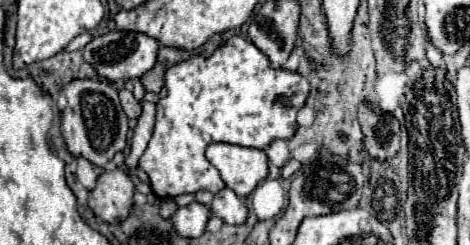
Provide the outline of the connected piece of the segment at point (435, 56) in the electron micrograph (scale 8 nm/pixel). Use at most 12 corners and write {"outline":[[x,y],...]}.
{"outline":[[424,34],[430,43],[426,50],[428,61],[434,67],[442,67],[442,53],[430,41]]}

